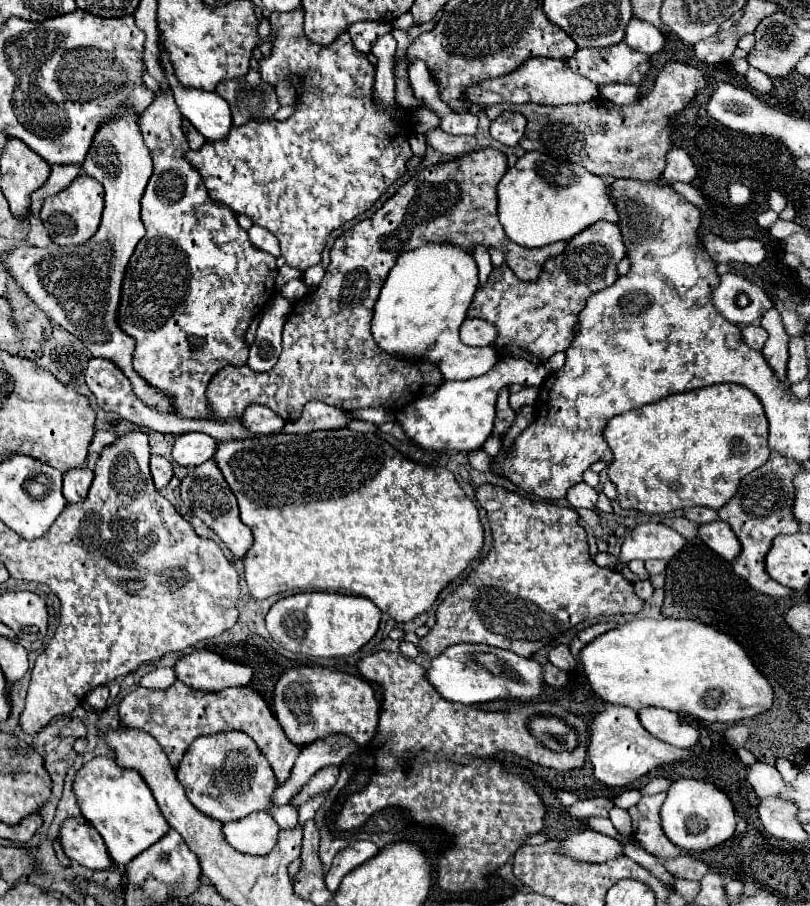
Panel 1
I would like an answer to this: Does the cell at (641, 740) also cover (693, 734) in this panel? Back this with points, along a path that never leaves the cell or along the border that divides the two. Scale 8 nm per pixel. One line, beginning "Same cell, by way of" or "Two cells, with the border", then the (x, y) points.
Two cells, with the border (637, 712), (640, 724), (653, 737), (660, 739), (663, 743), (673, 745), (673, 747), (691, 749)

